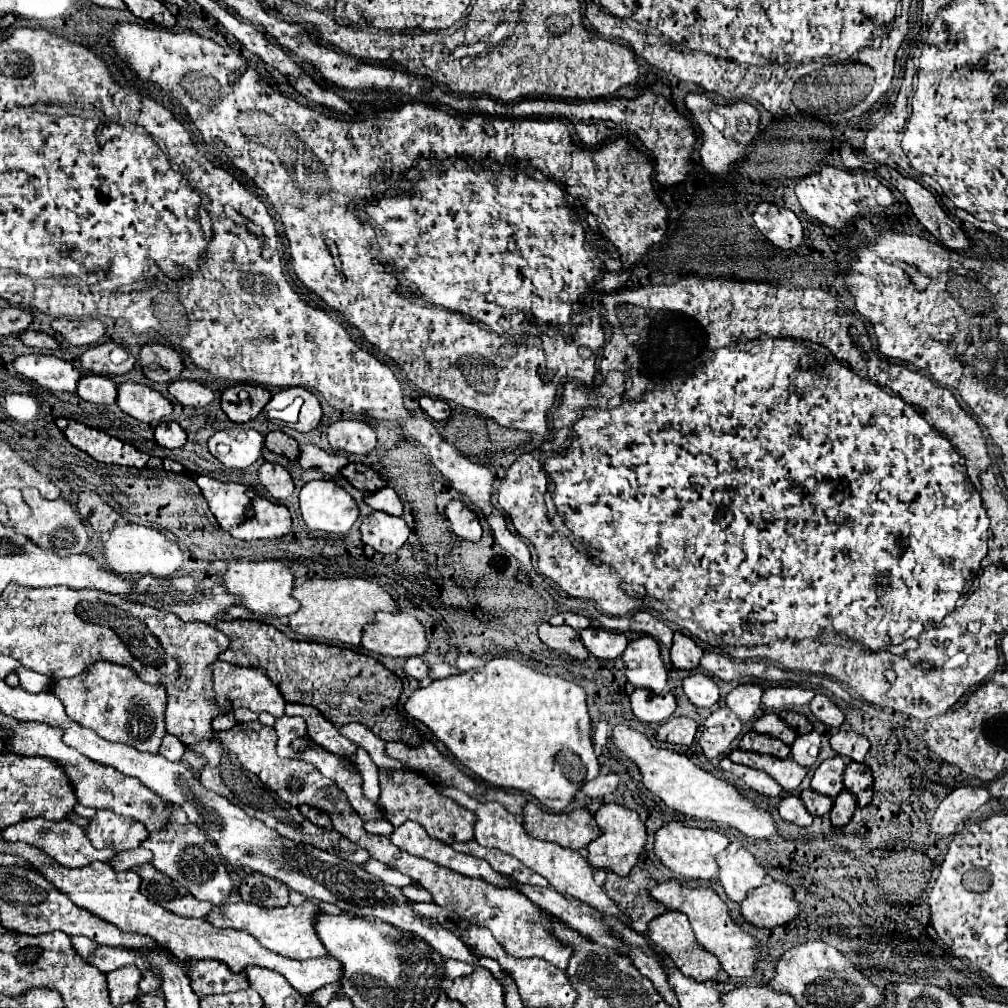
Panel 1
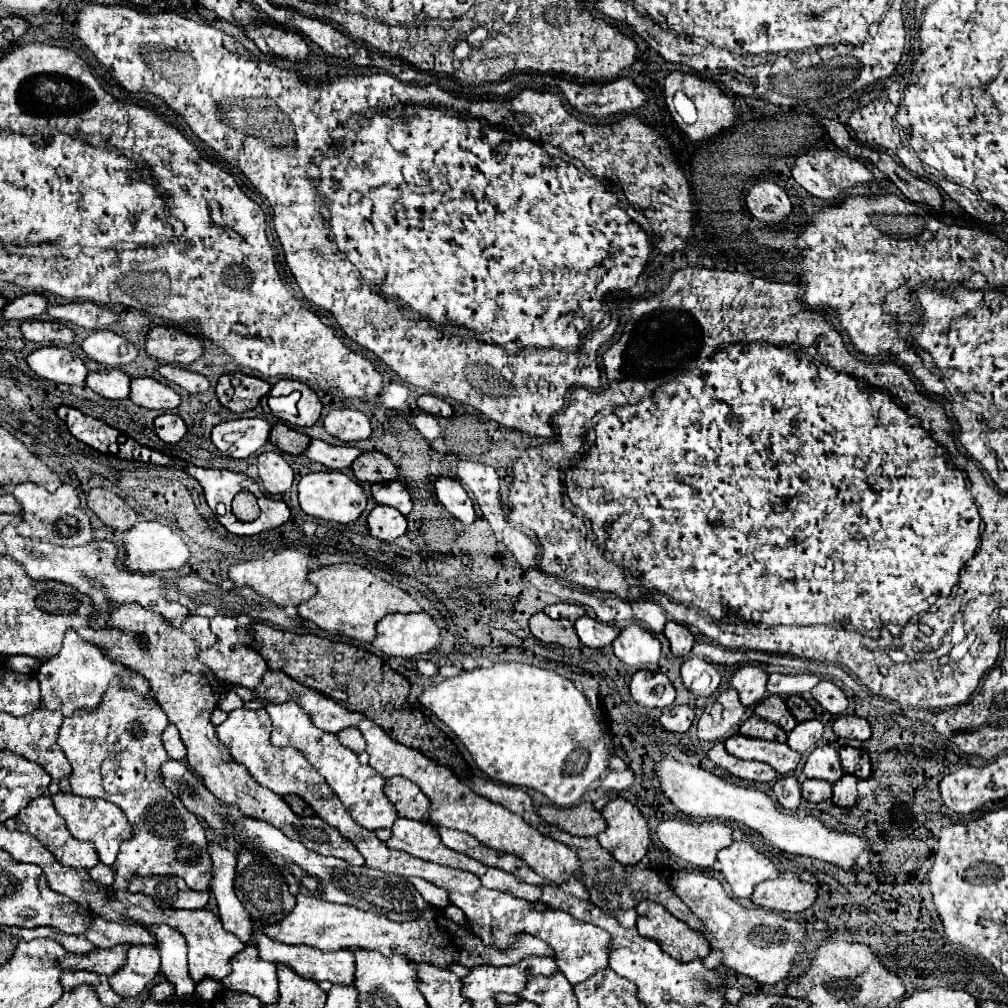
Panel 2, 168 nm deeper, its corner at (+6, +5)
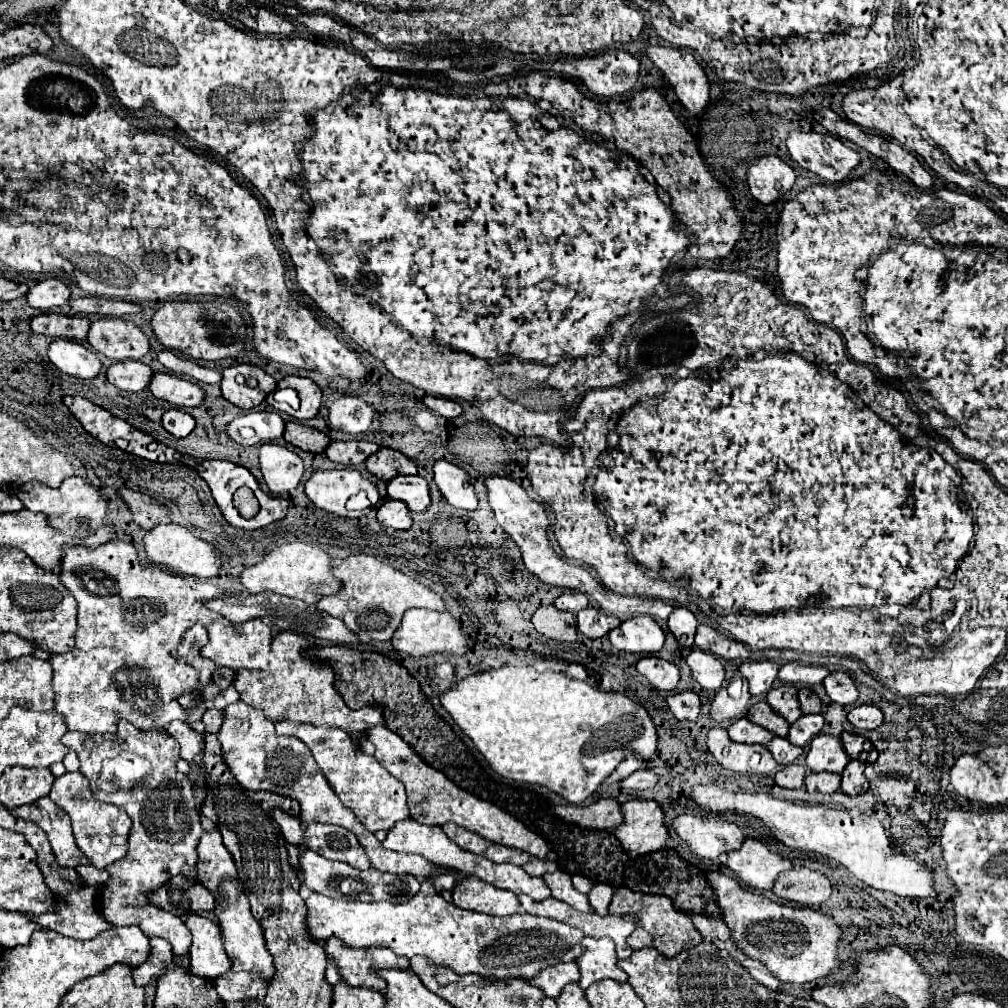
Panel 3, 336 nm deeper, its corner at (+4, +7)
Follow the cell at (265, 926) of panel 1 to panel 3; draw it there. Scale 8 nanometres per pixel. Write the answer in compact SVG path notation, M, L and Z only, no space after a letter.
M426 879L418 895L404 905L388 901L338 901L312 893L306 899L306 907L306 929L316 941L338 937L352 949L374 949L378 945L386 945L386 949L392 949L400 957L412 959L422 955L434 965L444 965L458 975L478 973L484 977L494 975L496 979L520 975L530 979L544 967L574 961L582 953L580 939L584 933L580 929L556 919L544 919L528 913L498 917L461 909L444 901L442 895L434 891L430 879Z

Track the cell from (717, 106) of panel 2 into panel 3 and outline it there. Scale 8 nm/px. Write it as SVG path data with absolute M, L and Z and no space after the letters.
M650 47L646 53L674 89L682 107L700 115L710 103L710 83L700 63L690 53L668 47Z

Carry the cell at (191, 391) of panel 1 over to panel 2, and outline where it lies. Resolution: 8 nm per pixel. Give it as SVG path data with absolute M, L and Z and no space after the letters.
M160 365L158 371L160 371L160 375L162 375L164 379L168 379L170 383L180 385L182 389L186 389L186 391L190 391L190 393L204 393L204 391L208 391L208 387L210 387L210 381L208 381L204 375L194 373L194 371L188 371L188 369L184 369L184 367Z

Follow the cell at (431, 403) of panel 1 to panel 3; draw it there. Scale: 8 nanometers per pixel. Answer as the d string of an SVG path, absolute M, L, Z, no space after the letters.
M426 395L422 401L424 401L424 405L426 405L432 413L442 415L442 417L446 417L446 419L454 419L454 417L458 417L458 415L462 413L462 407L460 407L456 401L446 399L446 397Z

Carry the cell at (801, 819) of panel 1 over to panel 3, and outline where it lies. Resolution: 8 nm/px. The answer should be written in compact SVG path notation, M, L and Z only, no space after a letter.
M792 763L792 765L782 767L776 773L774 781L780 787L786 787L786 789L802 789L804 787L804 777L806 777L806 767L798 765L798 763Z

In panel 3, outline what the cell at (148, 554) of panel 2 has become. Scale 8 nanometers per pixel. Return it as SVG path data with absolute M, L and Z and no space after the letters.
M160 523L154 529L146 531L144 535L144 551L146 559L154 561L160 567L168 567L170 571L178 571L184 575L194 575L200 579L210 579L218 575L218 563L216 563L216 553L210 543L202 541L196 537L192 531L178 523Z

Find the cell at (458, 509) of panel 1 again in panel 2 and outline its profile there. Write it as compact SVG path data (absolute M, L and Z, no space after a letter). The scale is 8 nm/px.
M438 477L436 483L436 497L438 501L462 523L470 525L476 519L474 507L472 507L472 499L468 497L466 489L462 487L462 483L458 479L452 477Z

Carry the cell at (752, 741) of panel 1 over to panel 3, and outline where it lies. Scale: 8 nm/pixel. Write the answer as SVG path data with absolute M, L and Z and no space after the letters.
M764 701L752 705L748 709L748 713L746 713L746 719L756 723L756 725L760 725L760 727L764 727L764 729L768 729L768 731L772 731L778 737L786 737L788 735L788 723L780 715L776 715L768 707L768 703L764 703Z

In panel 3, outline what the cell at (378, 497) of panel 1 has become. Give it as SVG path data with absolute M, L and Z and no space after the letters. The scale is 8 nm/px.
M398 475L388 483L386 491L390 499L404 501L410 511L424 511L430 505L428 483L420 475Z

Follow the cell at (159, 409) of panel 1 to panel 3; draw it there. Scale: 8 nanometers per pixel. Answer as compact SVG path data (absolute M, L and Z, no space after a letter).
M154 373L148 389L156 399L168 401L178 409L196 407L204 399L204 391L196 383L170 373Z

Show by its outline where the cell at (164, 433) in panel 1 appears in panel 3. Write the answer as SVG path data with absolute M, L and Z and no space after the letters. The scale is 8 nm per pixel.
M170 409L162 415L162 425L174 437L186 437L194 429L194 419L180 409Z

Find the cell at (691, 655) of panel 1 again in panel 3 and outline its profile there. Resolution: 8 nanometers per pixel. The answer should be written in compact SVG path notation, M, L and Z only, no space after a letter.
M676 607L674 613L670 615L668 619L668 629L672 631L672 635L684 645L692 647L694 645L694 635L696 635L696 627L698 627L698 621L694 617L692 611L688 611L686 607Z

